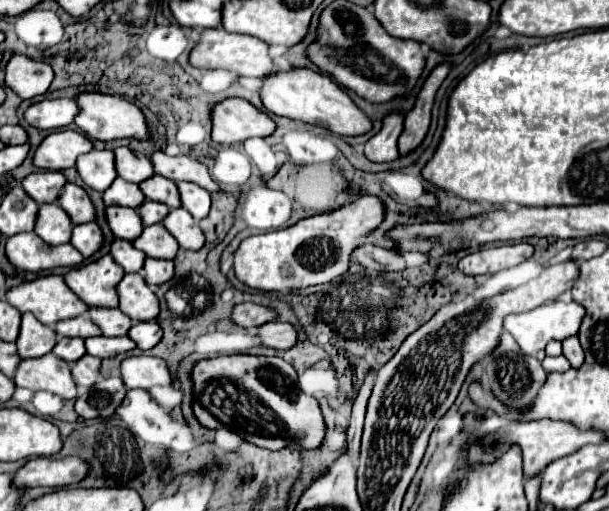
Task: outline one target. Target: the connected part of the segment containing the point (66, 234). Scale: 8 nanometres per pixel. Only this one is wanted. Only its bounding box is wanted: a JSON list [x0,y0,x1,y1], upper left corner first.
[34,203,74,245]

